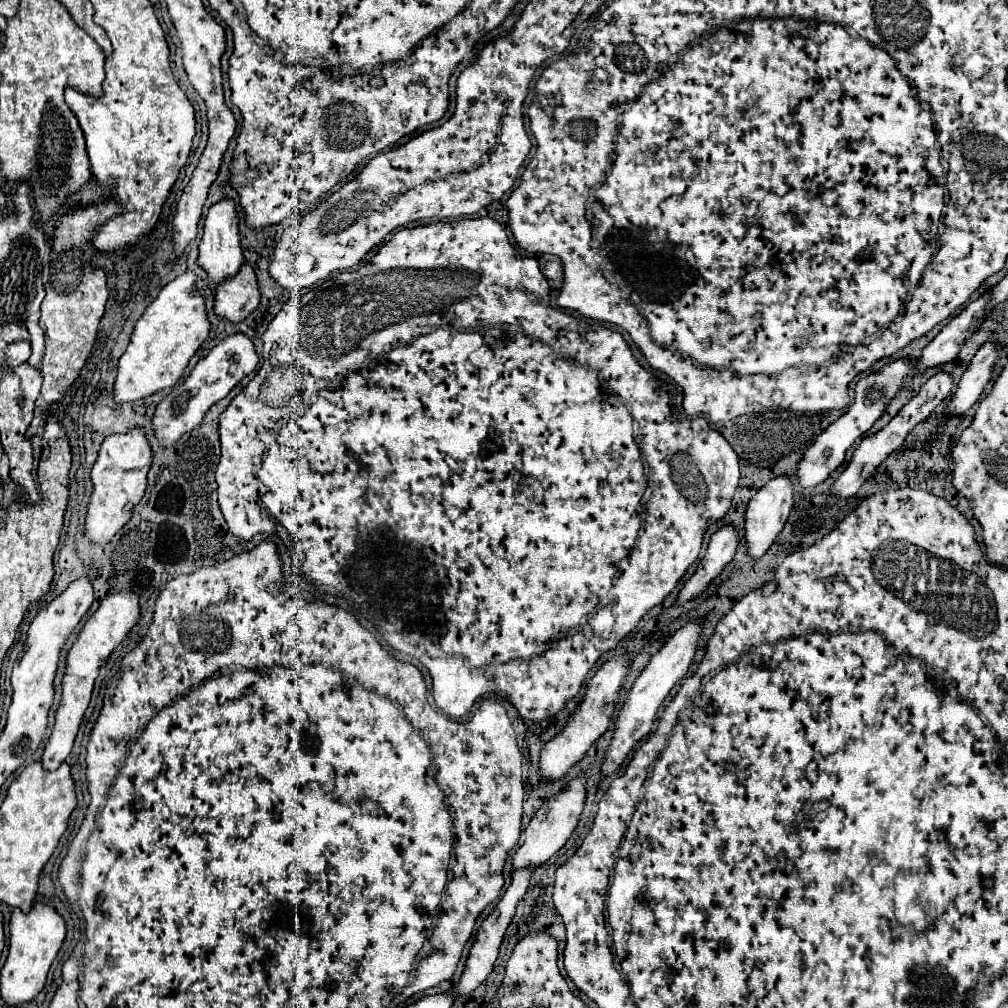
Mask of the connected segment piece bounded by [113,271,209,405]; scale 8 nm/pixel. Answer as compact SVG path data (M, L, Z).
M191 271L177 275L159 291L135 323L131 341L117 363L117 379L113 385L115 403L133 403L161 389L173 387L207 335L209 319L205 313L205 299L195 289L195 275Z

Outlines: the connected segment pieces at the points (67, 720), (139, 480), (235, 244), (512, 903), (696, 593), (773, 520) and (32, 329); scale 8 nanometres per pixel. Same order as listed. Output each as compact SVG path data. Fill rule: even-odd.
M123 591L115 595L107 595L99 609L85 621L81 627L79 635L75 637L73 645L67 651L67 663L65 663L65 675L61 679L61 703L55 713L55 725L49 741L45 743L45 751L41 755L41 765L47 767L49 771L57 769L65 757L71 753L77 729L81 725L81 719L85 715L85 709L91 701L91 691L93 683L99 675L99 667L105 663L105 659L111 655L111 651L127 637L131 627L139 621L141 611L139 611L139 597L135 593Z
M141 429L127 435L111 435L103 441L99 457L91 467L91 499L85 517L85 539L93 545L105 545L131 519L133 507L141 501L147 487L147 471L151 467L151 447Z
M225 199L215 203L207 217L205 217L205 233L203 239L199 243L199 257L197 257L197 265L205 269L207 273L207 283L209 285L219 285L225 283L227 279L235 277L235 273L239 271L239 267L243 265L243 253L241 253L241 243L239 243L239 229L237 229L239 217L235 211L235 203Z
M527 869L513 871L513 881L511 881L511 885L509 885L507 891L503 893L503 897L501 897L501 901L495 905L495 909L489 913L489 917L481 923L481 927L479 927L479 931L477 931L477 935L475 935L475 943L473 943L473 947L471 947L471 951L469 951L469 957L467 957L467 963L465 963L465 971L463 971L459 983L451 989L451 993L455 995L455 999L461 997L461 995L471 993L473 989L477 989L477 987L489 977L489 973L493 971L493 963L495 963L495 959L497 959L497 955L499 955L501 939L503 939L505 929L509 927L511 919L513 919L513 913L515 913L517 903L521 901L521 897L525 895L525 891L527 891L527 887L529 887L529 877L531 877L531 873L533 873L533 869L529 869L529 871L527 871Z
M723 525L709 543L707 555L703 557L703 561L697 565L697 571L693 573L693 577L687 579L687 583L683 585L683 589L677 595L677 605L683 605L687 601L693 601L697 597L701 597L709 583L721 575L721 571L725 569L725 565L733 559L735 551L739 547L739 539L737 539L737 531L731 525Z
M781 475L771 479L763 489L757 491L757 495L747 503L745 509L745 541L747 541L747 555L753 561L759 561L767 549L775 543L777 535L781 533L783 525L787 523L789 511L793 507L793 491L791 491L791 479Z
M27 319L27 321L25 321L25 327L27 327L29 335L31 335L31 351L33 351L31 357L29 357L29 363L39 369L39 367L41 367L39 363L41 363L43 351L45 351L45 337L43 337L43 331L41 331L41 327L39 327L37 321Z

